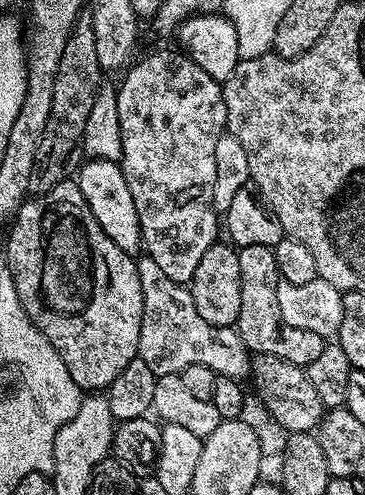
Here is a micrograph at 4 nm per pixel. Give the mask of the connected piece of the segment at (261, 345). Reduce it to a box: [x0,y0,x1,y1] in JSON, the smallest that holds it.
[236,246,327,365]

